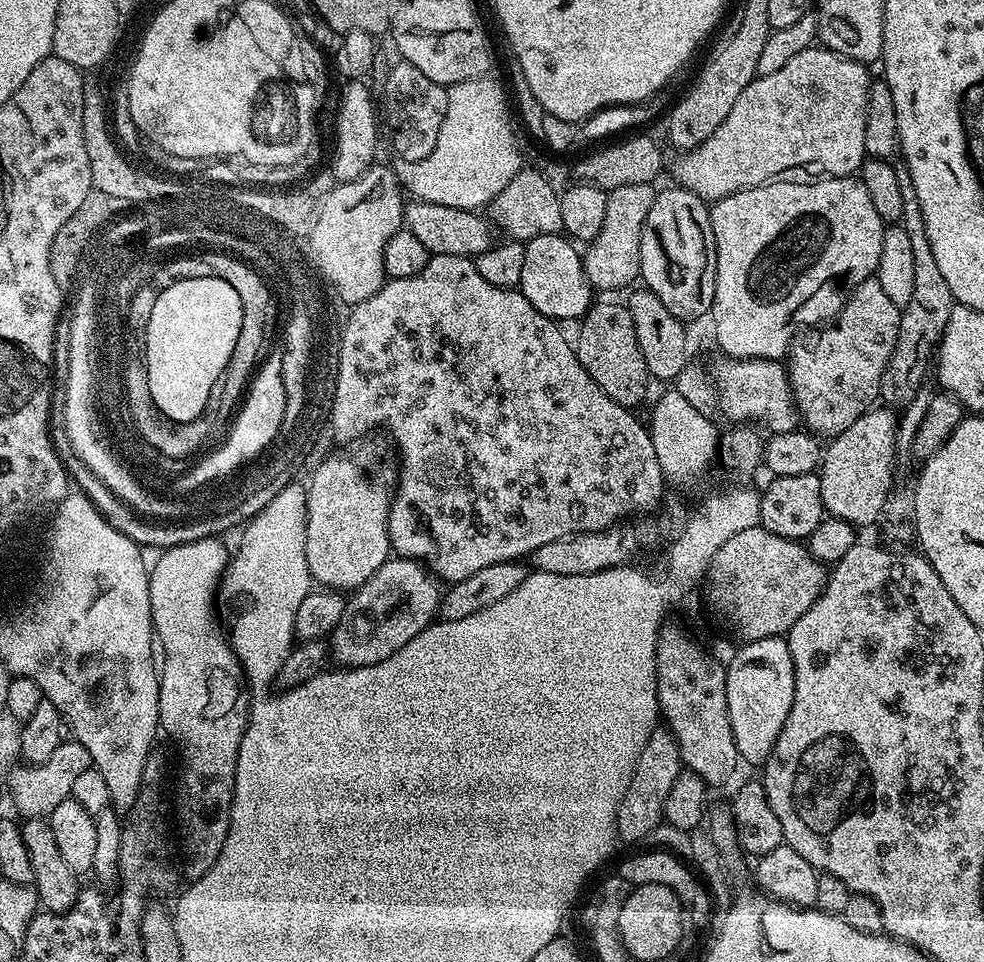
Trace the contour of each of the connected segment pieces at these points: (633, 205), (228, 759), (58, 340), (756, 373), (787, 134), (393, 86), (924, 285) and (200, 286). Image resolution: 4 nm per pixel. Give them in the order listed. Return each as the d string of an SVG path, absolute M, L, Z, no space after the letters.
M652 184L618 186L608 192L606 222L600 233L583 249L584 273L593 289L608 294L611 288L624 288L637 283L640 275L640 243L642 226L646 226L646 214L654 206L657 189Z
M209 538L165 548L157 555L160 557L157 558L156 565L151 565L148 578L154 636L159 651L160 648L164 651L164 664L162 660L158 672L160 728L163 735L165 732L180 751L180 797L176 800L176 816L184 831L184 848L192 855L192 861L182 868L183 875L189 881L204 876L206 870L218 862L218 854L222 854L222 842L226 842L232 821L238 750L242 746L242 734L249 722L250 696L246 691L244 668L232 652L229 637L225 633L223 636L216 632L216 624L212 621L212 599L218 596L224 570L230 559L230 548L228 552L222 541L220 538Z
M62 314L56 319L56 333L54 334L54 346L52 347L52 363L54 365L55 384L52 389L52 401L48 411L48 434L52 438L52 444L56 448L56 453L61 462L64 463L64 469L68 471L69 477L74 481L75 487L90 498L90 502L118 530L118 534L126 534L135 544L140 545L144 550L156 550L156 532L166 532L166 528L155 528L151 518L145 518L133 508L120 500L102 481L97 478L92 469L82 462L82 458L74 450L70 442L70 434L66 434L66 418L64 417L64 407L66 406L66 381L68 381L68 359L70 358L71 342L71 318L68 314Z
M720 358L720 361L710 368L710 379L716 387L719 411L722 414L724 411L725 418L732 420L728 422L765 424L769 433L794 432L801 427L800 412L792 398L788 369L781 361Z
M823 46L802 50L790 58L775 74L757 76L738 94L730 114L706 142L684 156L672 172L679 187L699 196L705 202L715 202L735 192L762 186L777 178L787 177L795 168L809 168L824 178L848 178L859 173L865 162L866 114L868 113L869 69L856 60L838 55Z
M401 59L388 72L384 80L384 104L382 100L382 124L388 127L392 148L404 159L403 163L414 166L434 150L438 142L438 130L446 118L448 88L434 82L410 62Z
M896 168L898 187L902 189L902 227L910 238L914 253L914 291L910 302L900 313L898 326L898 342L894 342L894 354L890 354L890 362L886 362L886 370L880 383L880 400L893 410L902 410L925 387L924 375L929 375L930 365L934 360L941 337L946 330L946 322L950 318L954 301L950 294L950 286L946 286L946 278L938 271L938 261L930 250L930 238L926 238L926 226L922 222L922 206L918 206L918 194L914 194L914 182L910 182L908 169Z
M214 274L206 278L179 278L174 280L168 289L155 293L156 301L146 314L150 324L148 332L148 361L150 362L150 387L158 395L164 411L178 414L181 422L189 420L188 412L196 412L196 404L209 407L204 401L206 390L212 384L214 377L221 377L220 364L222 358L231 358L228 348L231 340L236 340L238 327L237 303L235 293L228 288L228 283L220 284L220 279Z

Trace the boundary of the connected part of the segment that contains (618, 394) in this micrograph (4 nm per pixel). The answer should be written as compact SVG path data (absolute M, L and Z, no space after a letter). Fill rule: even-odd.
M604 298L601 304L600 301L593 303L579 321L580 333L574 336L576 357L578 362L582 362L586 374L590 374L590 378L594 378L594 382L598 382L598 386L602 386L602 390L607 396L614 398L614 402L618 402L624 408L636 410L648 396L650 377L646 370L646 358L642 358L642 350L638 350L638 334L634 334L634 318L630 318L627 303L615 304L614 301L608 299L612 298Z

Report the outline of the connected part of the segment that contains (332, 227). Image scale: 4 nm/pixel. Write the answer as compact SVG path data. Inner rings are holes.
M373 166L350 182L337 184L325 197L328 202L315 232L315 247L320 264L330 278L332 292L336 296L340 295L340 300L345 306L366 302L366 298L378 294L380 287L386 283L384 274L386 242L390 242L390 238L394 238L394 234L401 231L404 222L406 196L402 191L402 185L395 171Z

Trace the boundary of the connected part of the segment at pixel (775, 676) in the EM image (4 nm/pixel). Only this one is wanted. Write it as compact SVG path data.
M767 636L761 640L749 640L739 645L736 657L727 661L726 706L730 714L730 730L734 730L734 742L741 761L746 765L762 766L774 750L774 742L790 714L794 702L794 662L790 658L788 642L784 636Z

